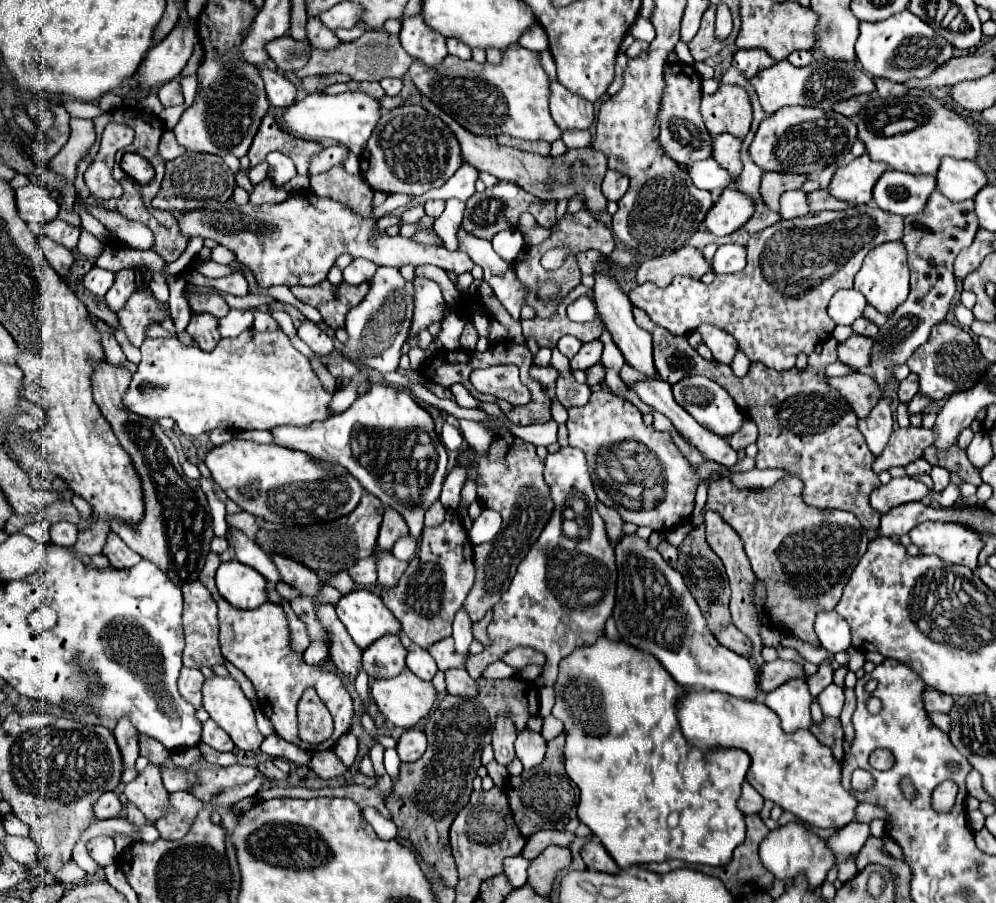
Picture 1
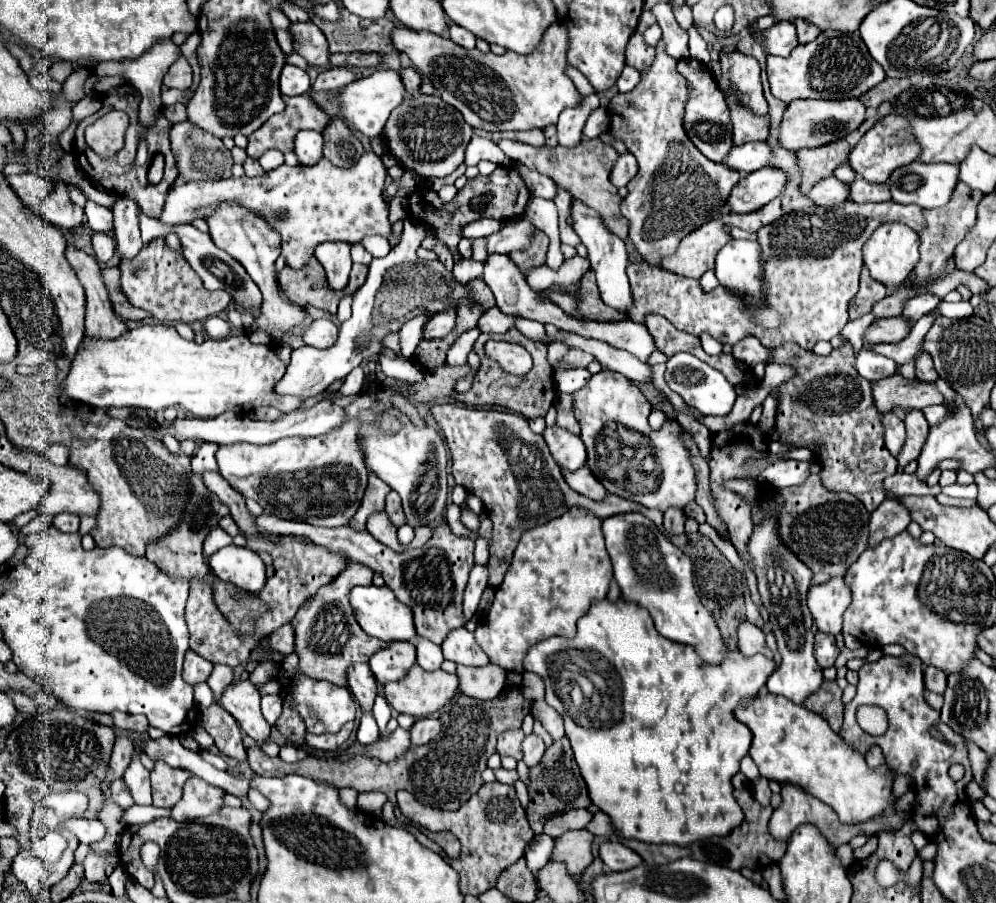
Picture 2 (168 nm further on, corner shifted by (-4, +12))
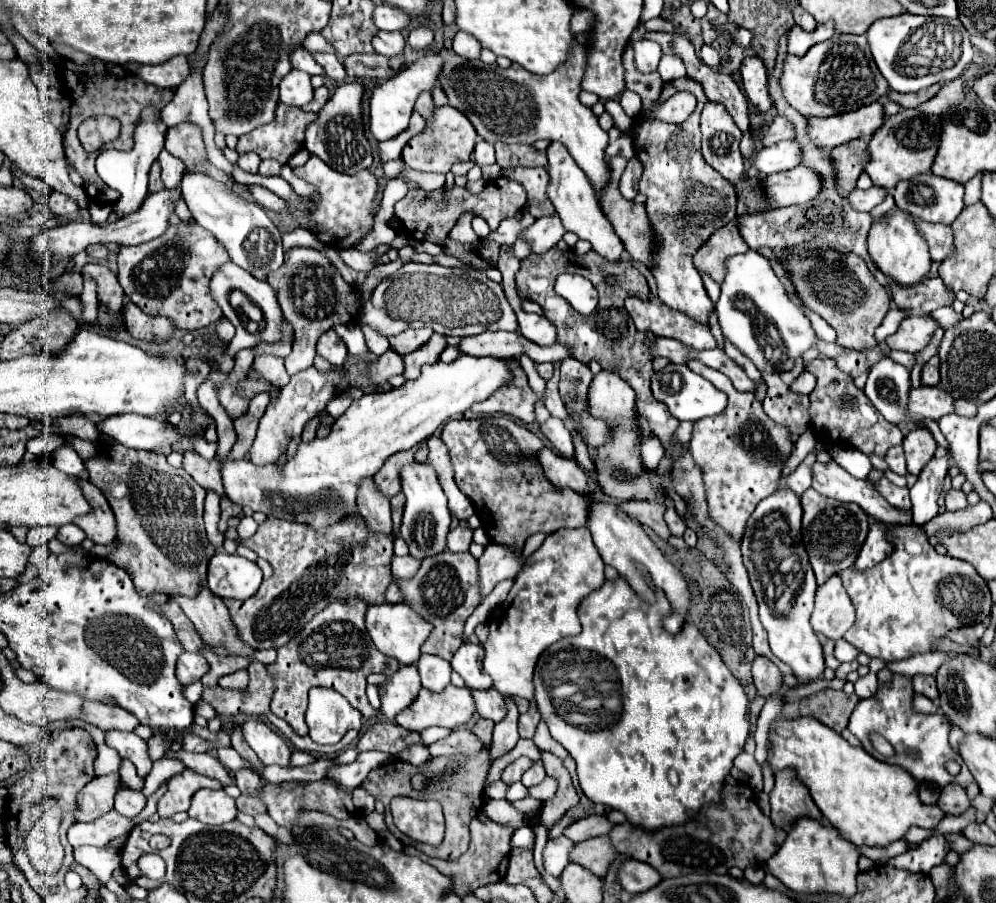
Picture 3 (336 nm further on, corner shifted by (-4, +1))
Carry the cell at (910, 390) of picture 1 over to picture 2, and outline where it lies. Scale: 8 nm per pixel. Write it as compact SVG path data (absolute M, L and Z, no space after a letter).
M926 352L916 358L916 378L922 382L934 382L938 378L938 374L934 372L934 364Z

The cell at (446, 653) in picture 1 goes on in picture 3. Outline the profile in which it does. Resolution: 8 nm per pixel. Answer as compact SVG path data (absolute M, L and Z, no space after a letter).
M464 643L454 653L450 665L466 681L466 687L470 687L470 689L490 689L492 679L490 679L488 673L484 673L482 659L484 659L484 647L482 645Z

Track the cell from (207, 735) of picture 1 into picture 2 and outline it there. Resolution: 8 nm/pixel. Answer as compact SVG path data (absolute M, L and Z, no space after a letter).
M218 704L204 708L200 714L202 728L214 738L220 752L224 752L230 758L236 758L238 762L246 760L246 748L242 746L242 732L238 722Z

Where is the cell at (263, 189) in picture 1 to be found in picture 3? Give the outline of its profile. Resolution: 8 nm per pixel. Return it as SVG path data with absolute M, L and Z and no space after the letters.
M246 153L246 155L240 155L238 159L238 165L248 171L248 173L258 173L258 165L260 165L260 157L256 153Z

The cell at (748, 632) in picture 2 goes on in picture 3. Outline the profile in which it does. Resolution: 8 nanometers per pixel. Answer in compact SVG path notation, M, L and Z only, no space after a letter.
M758 655L754 659L752 675L754 675L754 685L758 689L758 695L762 695L762 697L770 697L782 689L780 669L770 659L766 659L762 655Z

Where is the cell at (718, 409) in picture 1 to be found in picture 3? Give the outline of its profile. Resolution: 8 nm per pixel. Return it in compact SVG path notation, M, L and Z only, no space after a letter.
M668 363L662 371L656 371L652 375L650 387L654 399L664 403L678 421L698 421L702 417L718 415L726 409L726 395L722 395L722 391L718 391L710 381L706 381L698 373L690 371L686 365Z

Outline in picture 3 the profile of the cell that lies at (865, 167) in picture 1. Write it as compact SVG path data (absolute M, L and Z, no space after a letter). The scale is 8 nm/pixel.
M900 109L900 113L890 115L884 125L874 133L870 141L870 163L866 173L872 177L874 185L884 189L894 189L900 181L912 179L922 173L930 173L934 163L940 135L942 135L942 117L940 115L920 115L920 109Z

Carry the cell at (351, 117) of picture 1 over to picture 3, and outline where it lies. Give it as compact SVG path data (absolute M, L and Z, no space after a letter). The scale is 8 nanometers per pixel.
M428 51L424 57L416 59L410 65L406 65L402 69L402 73L398 73L396 77L384 81L382 85L378 85L372 91L372 99L370 99L370 129L372 129L372 135L378 141L394 139L396 135L400 135L402 131L408 129L412 107L414 107L418 95L422 91L430 91L436 85L438 75L442 71L442 63L444 63L444 59L442 59L442 55L438 51Z

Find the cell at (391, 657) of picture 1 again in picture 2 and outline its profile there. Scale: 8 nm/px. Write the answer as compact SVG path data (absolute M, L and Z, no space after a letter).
M390 642L386 648L374 652L368 664L378 682L400 680L416 662L416 648L412 642Z

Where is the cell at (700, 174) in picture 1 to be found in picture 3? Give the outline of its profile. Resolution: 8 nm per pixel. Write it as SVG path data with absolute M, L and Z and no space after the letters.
M794 139L792 141L780 141L776 145L760 149L752 161L758 167L758 171L764 175L794 169L802 163L802 145Z

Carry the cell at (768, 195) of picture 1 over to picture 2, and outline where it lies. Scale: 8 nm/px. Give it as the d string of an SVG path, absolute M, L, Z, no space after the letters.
M838 140L832 144L826 144L822 148L804 148L796 154L798 158L798 166L802 172L802 182L800 182L800 192L808 192L810 184L814 184L814 180L822 180L826 176L830 176L846 158L848 154L848 142L846 140Z

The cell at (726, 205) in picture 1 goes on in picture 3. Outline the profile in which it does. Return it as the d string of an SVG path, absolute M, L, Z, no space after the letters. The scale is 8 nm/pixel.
M798 165L790 171L768 175L766 195L770 195L770 207L788 207L810 203L822 191L822 175L810 167Z

